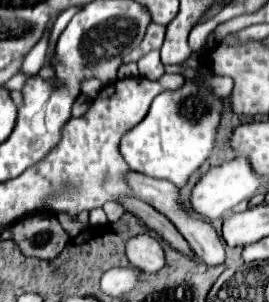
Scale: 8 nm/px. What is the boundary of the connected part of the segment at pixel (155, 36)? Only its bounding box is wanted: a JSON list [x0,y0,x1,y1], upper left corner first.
[124,22,166,64]

